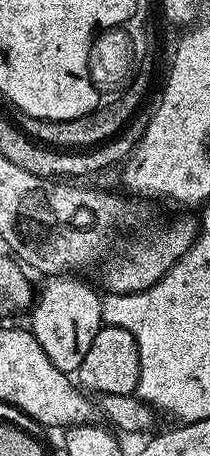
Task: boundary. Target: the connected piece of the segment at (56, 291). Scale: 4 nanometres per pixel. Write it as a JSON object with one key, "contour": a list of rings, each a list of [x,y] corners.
{"contour":[[[63,276],[58,280],[47,280],[43,291],[39,290],[37,301],[30,311],[31,323],[29,329],[32,334],[55,334],[59,330],[61,334],[61,356],[54,358],[53,364],[64,372],[76,371],[80,359],[75,354],[75,346],[79,348],[86,345],[87,340],[97,336],[99,329],[103,326],[101,320],[101,304],[103,299],[100,291],[82,282],[79,276]]]}

